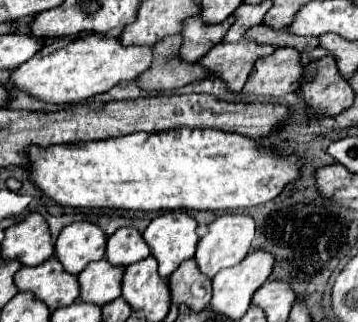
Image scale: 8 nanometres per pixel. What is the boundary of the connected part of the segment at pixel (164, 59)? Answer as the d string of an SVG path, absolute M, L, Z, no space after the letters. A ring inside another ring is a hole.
M173 35L151 47L153 63L135 79L143 91L173 91L191 81L207 77L207 71L197 63L185 63L179 59L179 45L181 35Z

